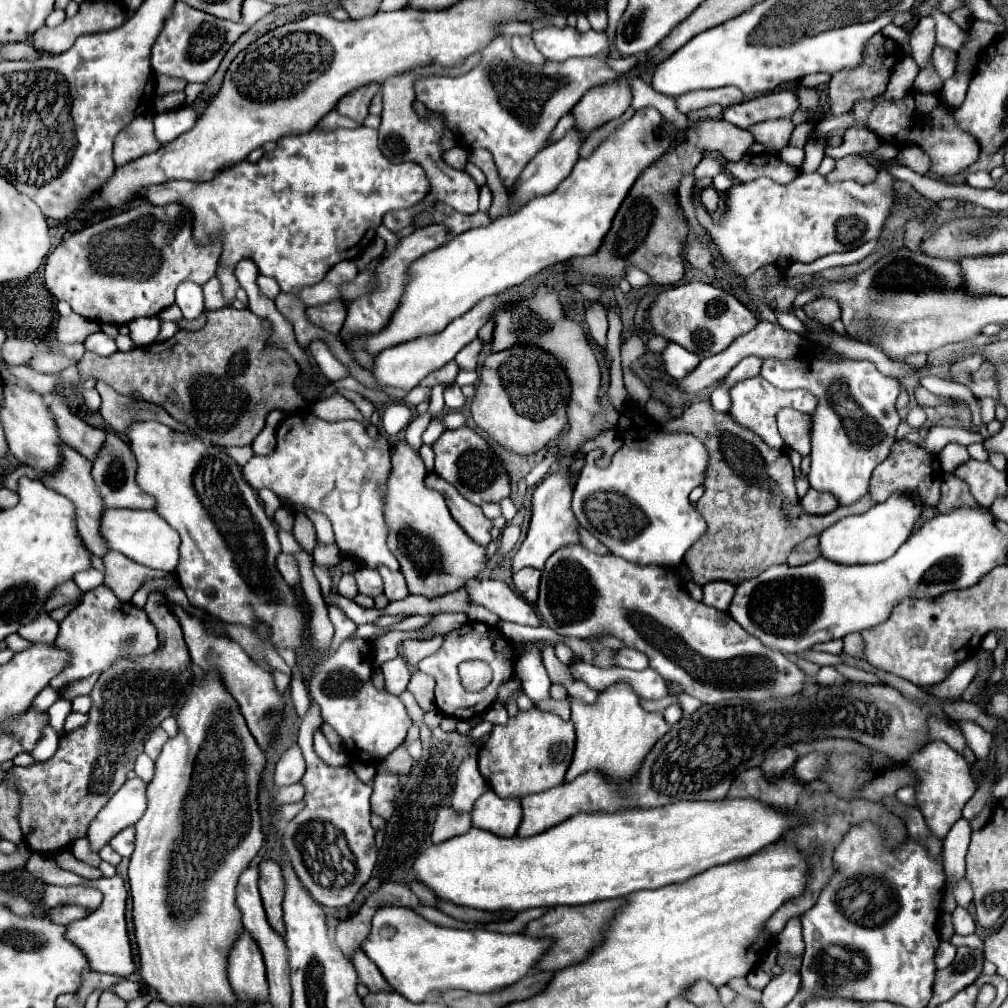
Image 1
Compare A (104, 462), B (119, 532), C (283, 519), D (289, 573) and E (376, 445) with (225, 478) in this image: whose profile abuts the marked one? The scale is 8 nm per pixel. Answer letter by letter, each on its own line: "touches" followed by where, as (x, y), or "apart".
A: touches (134, 473)
B: touches (175, 532)
C: touches (274, 522)
D: touches (281, 575)
E: touches (246, 480)

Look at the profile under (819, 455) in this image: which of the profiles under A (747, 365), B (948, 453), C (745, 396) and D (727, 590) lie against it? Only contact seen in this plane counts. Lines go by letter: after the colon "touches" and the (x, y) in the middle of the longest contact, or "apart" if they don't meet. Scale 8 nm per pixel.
A: touches (760, 366)
B: apart
C: touches (792, 389)
D: apart

